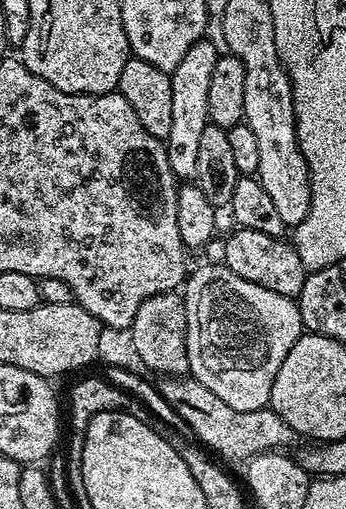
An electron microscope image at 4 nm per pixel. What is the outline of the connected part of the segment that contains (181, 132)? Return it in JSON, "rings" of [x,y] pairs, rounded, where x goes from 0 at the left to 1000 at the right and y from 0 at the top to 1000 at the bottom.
{"rings":[[[578,79],[535,102],[523,126],[491,139],[500,173],[500,244],[488,251],[488,267],[477,273],[488,330],[509,352],[561,352],[569,338],[569,289],[581,277],[581,259],[604,244],[604,157],[616,151],[616,134],[627,126],[636,100],[601,79]]]}

